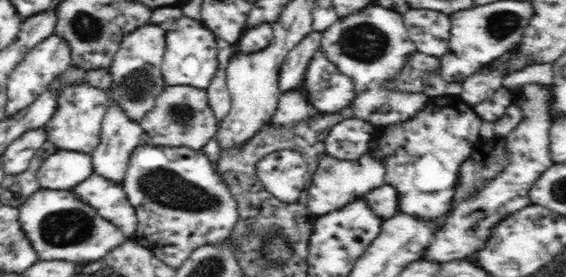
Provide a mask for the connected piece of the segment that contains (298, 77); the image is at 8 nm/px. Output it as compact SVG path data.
M311 31L289 51L278 73L280 93L302 87L307 64L310 63L313 55L321 47L321 36L321 31Z

